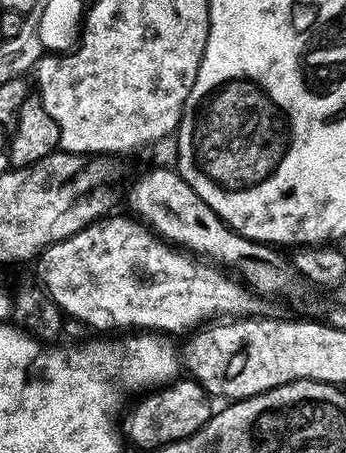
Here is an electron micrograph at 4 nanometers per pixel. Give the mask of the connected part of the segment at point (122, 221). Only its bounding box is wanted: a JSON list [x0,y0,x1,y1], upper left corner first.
[40,216,263,332]

